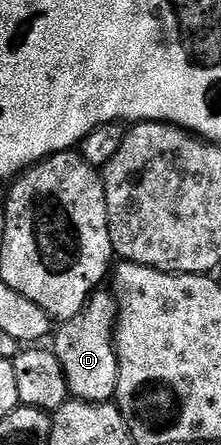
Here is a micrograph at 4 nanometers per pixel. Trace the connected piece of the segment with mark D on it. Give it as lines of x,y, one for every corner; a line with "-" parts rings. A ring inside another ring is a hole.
101,288
88,297
88,303
68,322
59,323
55,331
54,353
66,372
68,393
81,402
110,402
118,388
118,356
116,355
116,300

